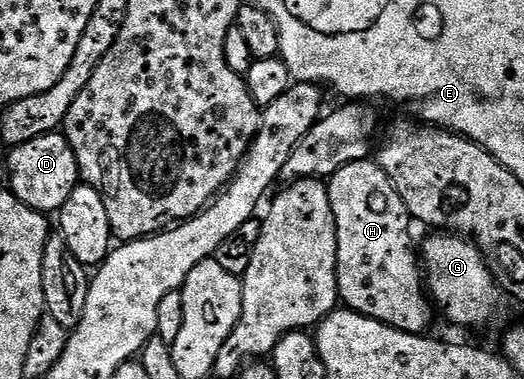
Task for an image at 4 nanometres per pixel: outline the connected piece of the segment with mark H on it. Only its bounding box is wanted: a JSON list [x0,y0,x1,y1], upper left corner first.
[328,159,432,334]

